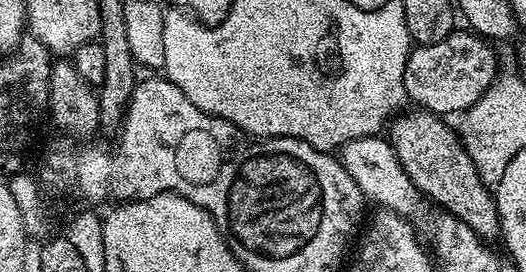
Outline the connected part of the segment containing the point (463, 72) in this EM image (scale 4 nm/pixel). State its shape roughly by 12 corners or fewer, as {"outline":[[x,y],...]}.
{"outline":[[455,31],[415,44],[404,67],[407,98],[461,114],[495,84],[491,42]]}

